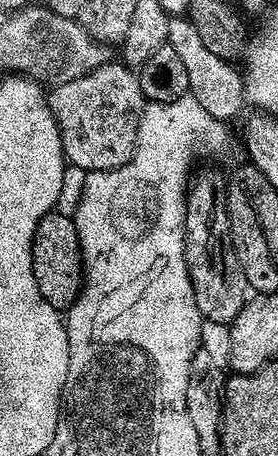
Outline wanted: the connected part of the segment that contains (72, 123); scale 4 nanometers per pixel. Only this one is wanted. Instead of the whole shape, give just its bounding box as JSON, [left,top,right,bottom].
[47,63,147,171]

